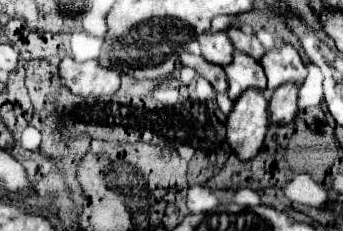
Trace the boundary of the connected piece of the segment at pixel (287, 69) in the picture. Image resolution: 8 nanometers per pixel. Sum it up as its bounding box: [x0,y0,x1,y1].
[259,42,307,90]

